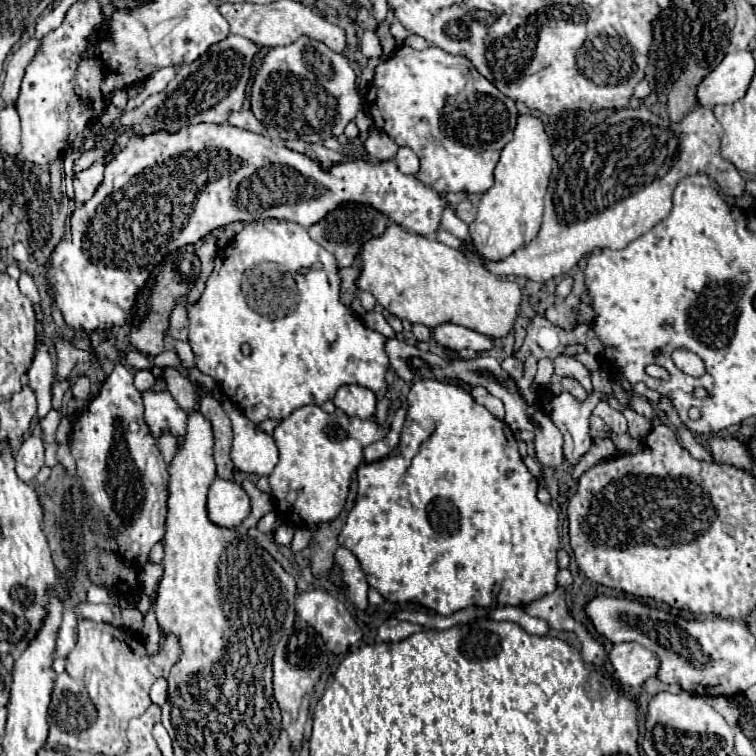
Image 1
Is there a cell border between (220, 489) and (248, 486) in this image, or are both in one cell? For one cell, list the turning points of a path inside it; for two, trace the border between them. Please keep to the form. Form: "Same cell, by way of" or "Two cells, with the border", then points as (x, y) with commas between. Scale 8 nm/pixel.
Two cells, with the border (241, 484), (242, 489), (246, 491), (250, 498), (251, 505), (250, 514), (242, 521), (241, 527)

